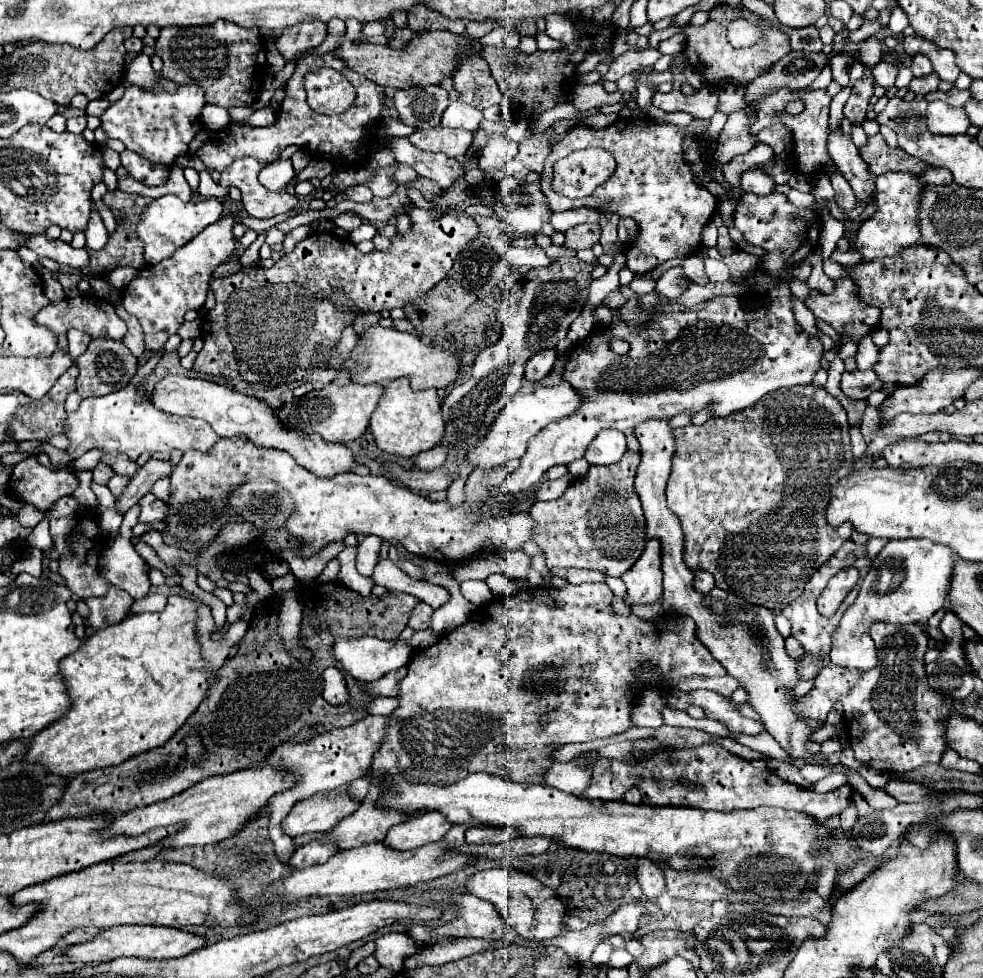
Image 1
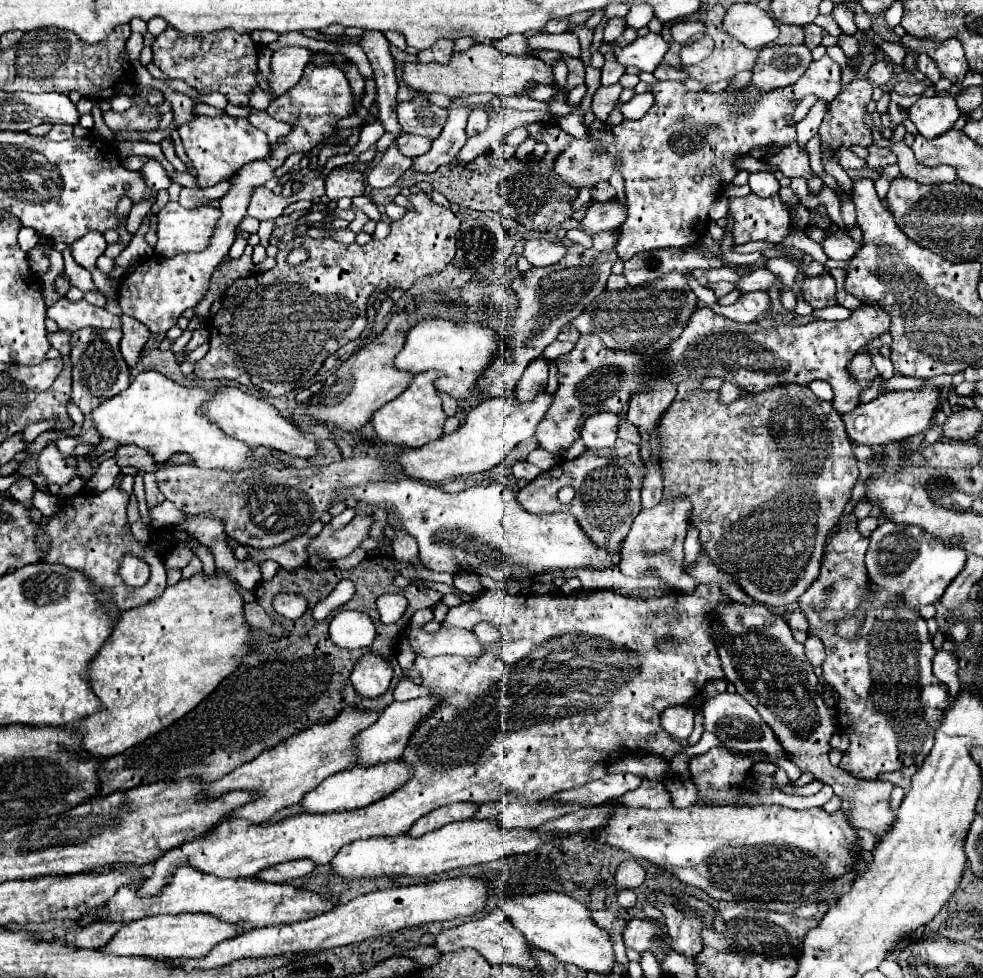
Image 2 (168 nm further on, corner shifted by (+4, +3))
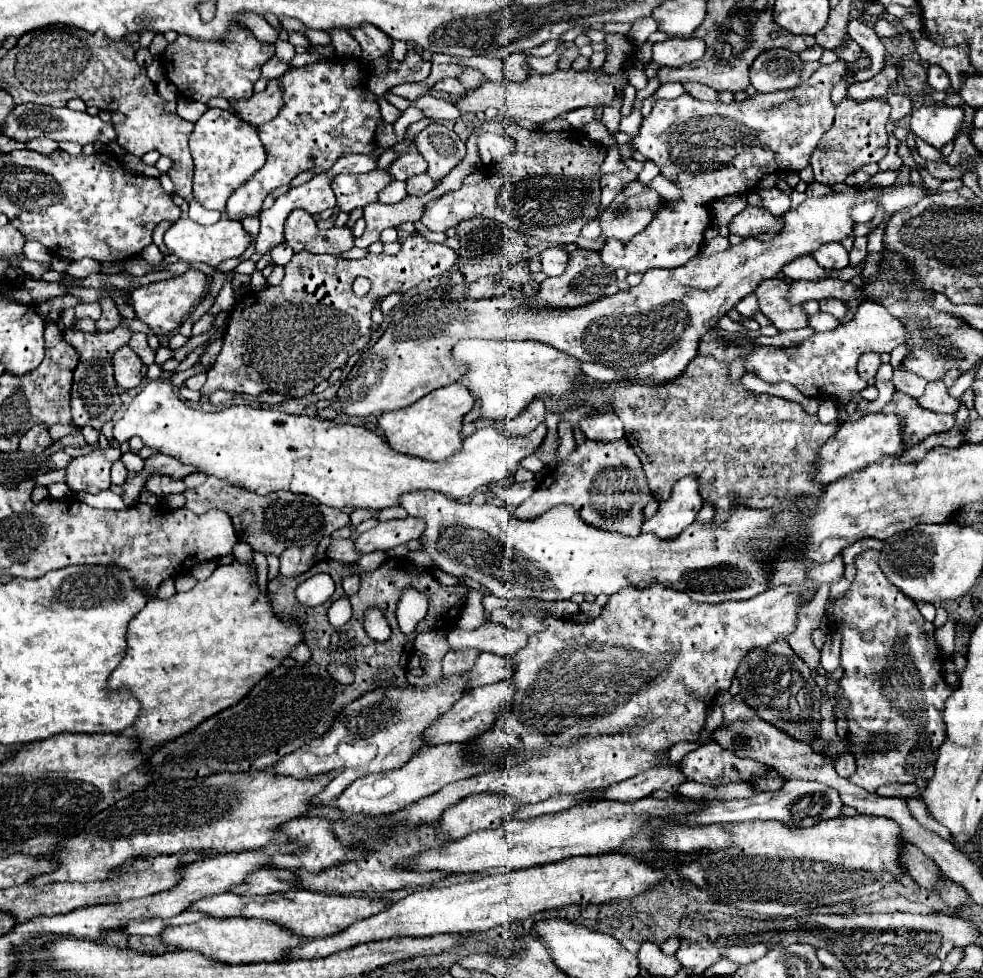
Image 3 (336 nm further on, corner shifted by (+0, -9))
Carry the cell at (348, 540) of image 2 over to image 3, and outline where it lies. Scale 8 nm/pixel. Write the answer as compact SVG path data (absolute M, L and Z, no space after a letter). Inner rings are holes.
M412 516L404 520L386 520L386 522L378 522L374 528L360 534L354 540L354 548L360 556L370 552L388 552L394 546L420 538L422 532L424 532L424 524L420 524L420 520Z

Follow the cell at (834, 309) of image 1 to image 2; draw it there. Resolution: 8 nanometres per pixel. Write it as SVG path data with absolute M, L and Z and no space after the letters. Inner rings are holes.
M830 274L820 276L806 276L802 282L802 296L812 308L826 308L836 304L836 284Z

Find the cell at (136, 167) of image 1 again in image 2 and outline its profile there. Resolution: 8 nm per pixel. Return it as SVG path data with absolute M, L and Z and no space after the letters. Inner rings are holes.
M148 160L146 166L142 168L142 174L144 174L146 184L150 188L154 188L154 190L168 190L170 184L172 184L170 178L168 178L168 174L166 174L166 170L156 160Z

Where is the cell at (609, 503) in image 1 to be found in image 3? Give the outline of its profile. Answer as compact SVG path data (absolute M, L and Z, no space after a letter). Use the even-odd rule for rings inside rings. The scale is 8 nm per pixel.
M586 440L582 446L574 448L566 464L550 470L540 480L534 494L522 502L514 514L518 518L536 518L558 504L572 502L586 524L634 538L640 534L644 522L642 510L652 498L642 464L626 440L618 440L616 444L592 444Z

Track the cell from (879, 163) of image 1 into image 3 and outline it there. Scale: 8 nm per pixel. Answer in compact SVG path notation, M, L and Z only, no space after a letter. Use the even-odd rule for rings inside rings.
M892 136L890 138L890 150L888 150L888 154L884 156L884 160L878 162L878 166L880 166L882 172L886 172L886 170L898 170L902 166L902 160L896 154L896 146L898 146L898 138Z

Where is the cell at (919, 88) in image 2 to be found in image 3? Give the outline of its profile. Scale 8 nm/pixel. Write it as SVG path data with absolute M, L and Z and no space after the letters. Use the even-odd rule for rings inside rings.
M892 94L892 96L888 96L886 100L888 100L890 106L892 106L892 114L890 114L890 120L892 120L892 122L902 120L902 118L904 118L906 114L910 114L912 108L914 108L912 100L910 100L908 96L904 96L904 94Z

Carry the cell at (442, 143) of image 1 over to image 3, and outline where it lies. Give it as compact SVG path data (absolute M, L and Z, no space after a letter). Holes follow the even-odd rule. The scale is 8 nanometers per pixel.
M406 152L406 154L398 156L396 162L392 162L388 172L394 180L408 180L410 176L426 172L426 168L428 168L428 164L420 152Z

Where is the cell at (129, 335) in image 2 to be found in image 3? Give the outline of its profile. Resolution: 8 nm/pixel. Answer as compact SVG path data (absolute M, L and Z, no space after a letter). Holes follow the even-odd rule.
M130 346L120 348L120 352L116 352L112 362L114 362L114 372L116 372L116 382L120 388L130 390L130 388L136 388L140 384L142 360Z

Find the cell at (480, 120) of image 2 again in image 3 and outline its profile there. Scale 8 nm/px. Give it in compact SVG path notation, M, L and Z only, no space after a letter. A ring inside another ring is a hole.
M478 132L478 154L484 164L498 164L514 152L514 140L492 132Z

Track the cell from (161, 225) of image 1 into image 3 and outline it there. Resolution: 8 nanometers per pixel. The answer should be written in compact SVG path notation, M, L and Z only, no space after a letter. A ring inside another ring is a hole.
M180 218L166 230L164 244L170 250L170 254L174 254L180 260L204 262L208 266L218 266L220 262L224 262L228 258L240 256L246 250L246 246L250 244L250 236L244 232L240 222L234 222L228 218L222 218L210 226L200 226L200 224L192 222L190 218Z

